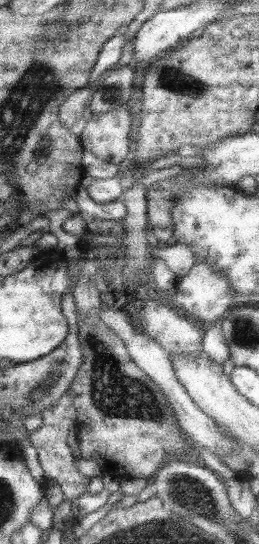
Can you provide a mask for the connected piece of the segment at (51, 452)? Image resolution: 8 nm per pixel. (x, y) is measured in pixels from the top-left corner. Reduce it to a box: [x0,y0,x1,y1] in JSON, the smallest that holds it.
[27,392,89,502]

